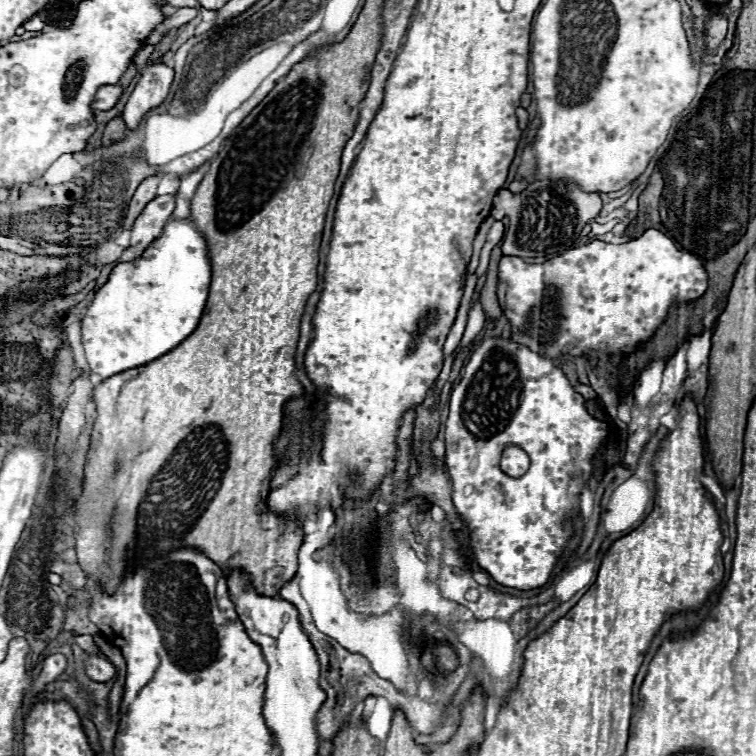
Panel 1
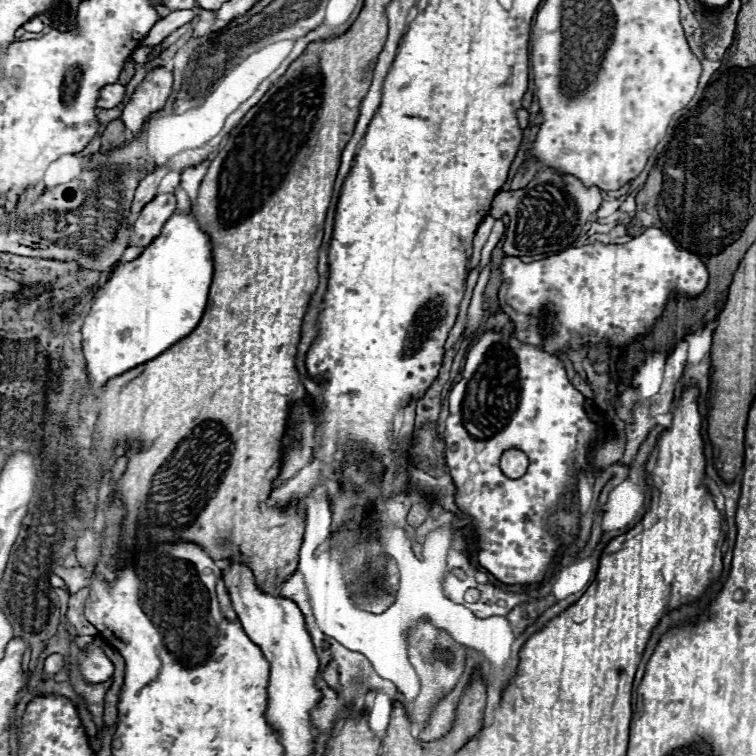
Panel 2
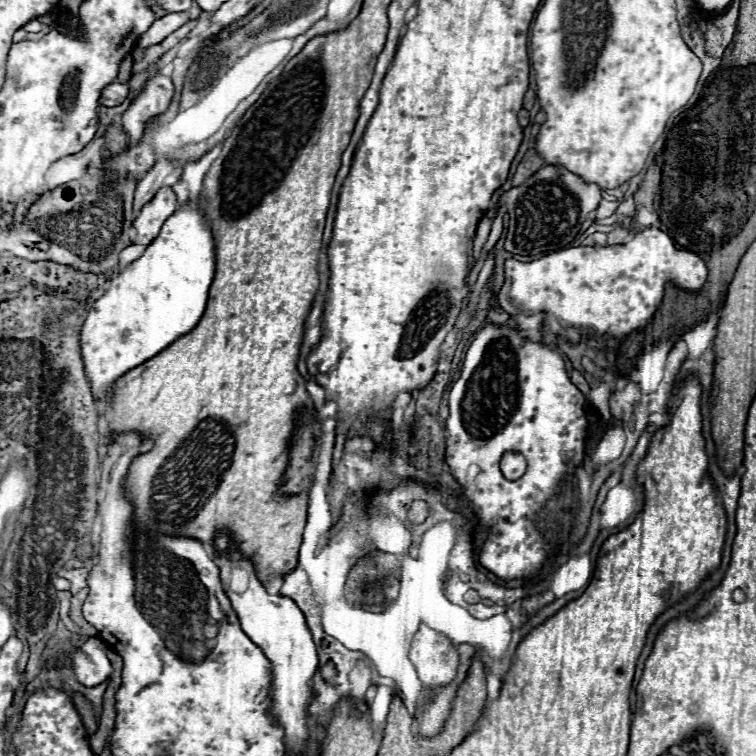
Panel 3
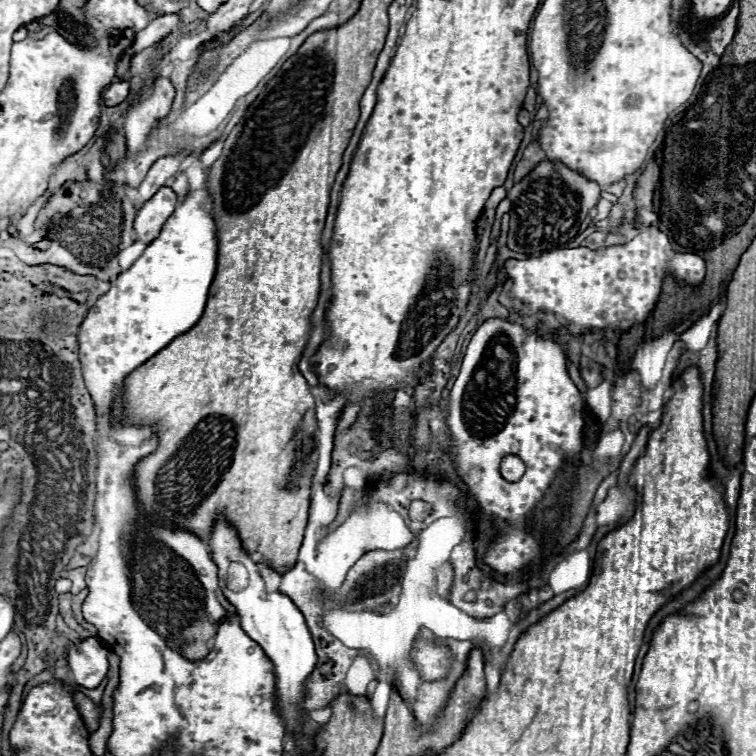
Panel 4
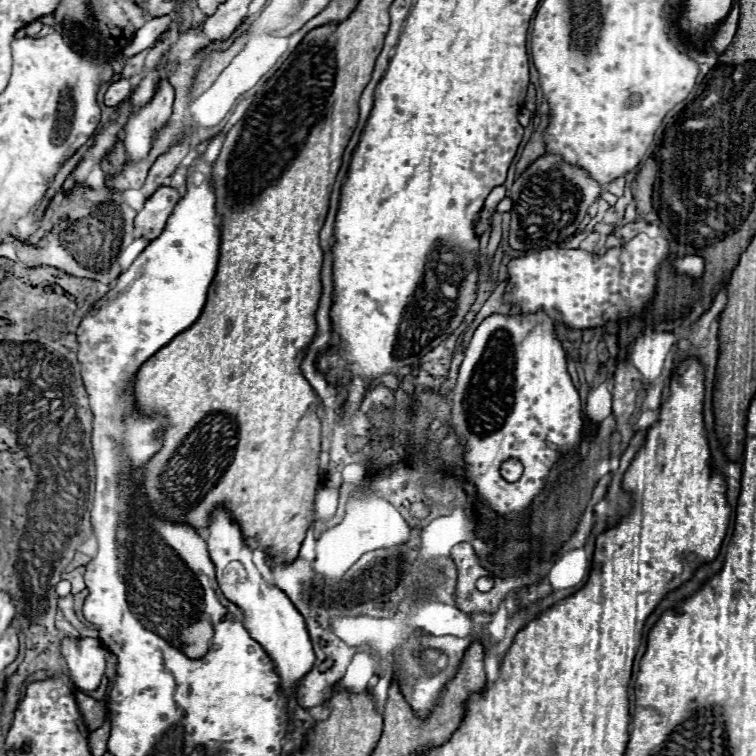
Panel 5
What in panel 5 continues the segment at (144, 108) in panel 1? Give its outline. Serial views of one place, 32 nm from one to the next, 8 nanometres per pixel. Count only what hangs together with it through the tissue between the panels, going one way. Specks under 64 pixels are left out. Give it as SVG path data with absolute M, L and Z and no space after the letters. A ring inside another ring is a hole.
M162 80L154 98L128 120L124 148L132 164L138 164L148 156L156 132L160 132L168 124L168 118L172 114L172 102L174 90L168 80Z

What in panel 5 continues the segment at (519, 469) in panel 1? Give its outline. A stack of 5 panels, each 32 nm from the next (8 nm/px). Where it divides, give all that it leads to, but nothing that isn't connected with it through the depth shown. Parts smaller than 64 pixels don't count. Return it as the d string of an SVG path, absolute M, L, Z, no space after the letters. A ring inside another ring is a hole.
M506 460L506 462L502 464L502 476L504 476L506 480L510 480L510 482L518 480L518 478L522 476L522 464L520 464L518 460Z

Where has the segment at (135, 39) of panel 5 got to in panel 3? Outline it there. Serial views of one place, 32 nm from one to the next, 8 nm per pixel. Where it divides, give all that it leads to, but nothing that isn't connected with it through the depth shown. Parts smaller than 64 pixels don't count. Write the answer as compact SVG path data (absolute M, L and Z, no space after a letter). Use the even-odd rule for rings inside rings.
M172 12L172 14L166 14L162 18L154 20L150 24L150 28L138 36L134 50L144 50L148 46L160 44L168 34L178 30L186 20L188 20L188 14L184 14L184 12Z

